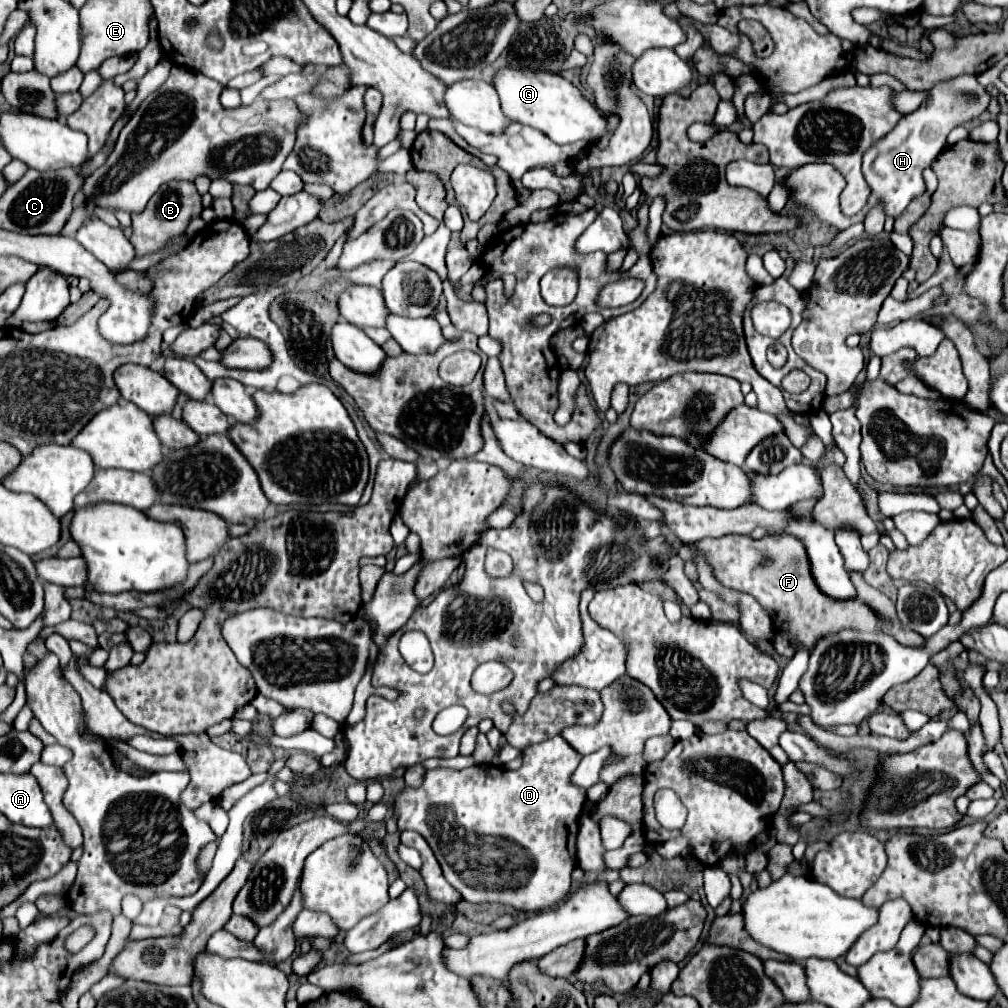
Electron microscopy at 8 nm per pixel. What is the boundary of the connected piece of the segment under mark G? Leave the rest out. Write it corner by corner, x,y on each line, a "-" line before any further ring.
505,68
497,72
493,86
499,92
501,108
505,114
509,114
509,118
545,132
557,144
573,144
585,140
587,144
597,146
605,136
611,136
607,118
569,80
559,74

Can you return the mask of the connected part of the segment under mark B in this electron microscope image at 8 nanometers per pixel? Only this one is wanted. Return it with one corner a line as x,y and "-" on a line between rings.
179,182
179,190
159,190
157,194
153,194
153,198
149,200
149,206
141,212
141,214
133,214
131,220
131,228
133,228
133,236
131,236
131,244
137,250
137,256
145,256
151,254
155,250
159,250
163,246
163,242
167,242
171,236
181,234
187,230
189,222
199,216
203,210
201,204
201,196
197,194
197,188
193,182

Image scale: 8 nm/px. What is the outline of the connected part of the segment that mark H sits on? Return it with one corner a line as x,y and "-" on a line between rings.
961,76
953,82
943,82
931,88
929,98
911,114
905,114
901,122
881,140
877,140
863,154
863,178
871,186
867,212
873,206
883,204
885,216
899,218
909,202
925,192
923,170
941,154
947,146
947,134
951,128
961,126
965,120
977,118
989,102
987,90
975,82
973,76

